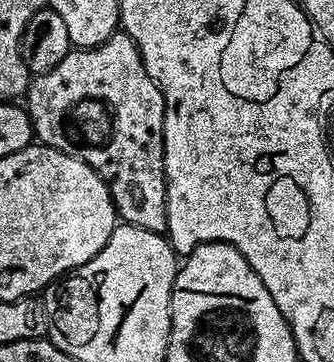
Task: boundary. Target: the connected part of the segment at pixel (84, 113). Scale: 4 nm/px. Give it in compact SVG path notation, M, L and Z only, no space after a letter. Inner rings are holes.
M119 29L98 47L69 51L60 65L31 78L24 106L39 144L84 160L106 182L121 222L165 232L162 126L166 106L130 35Z

